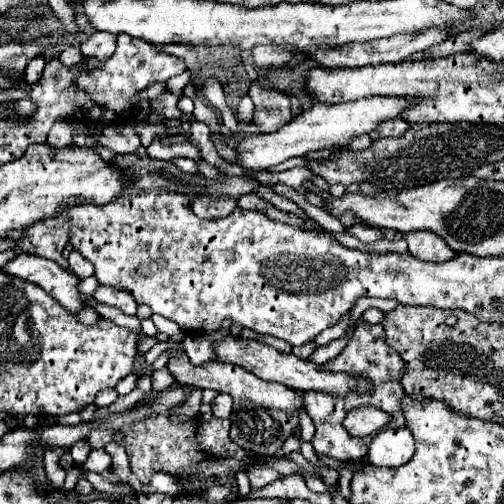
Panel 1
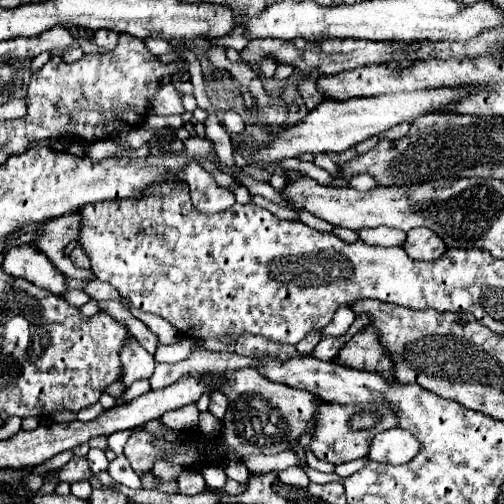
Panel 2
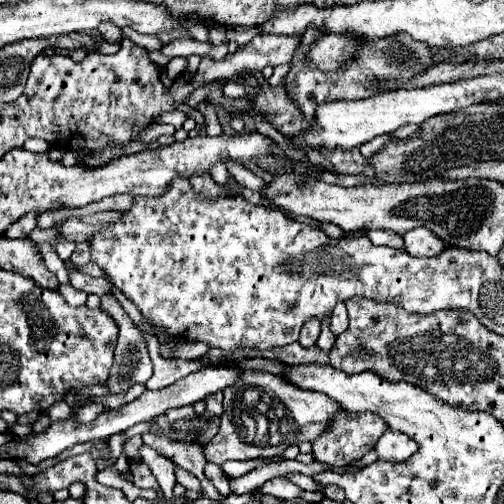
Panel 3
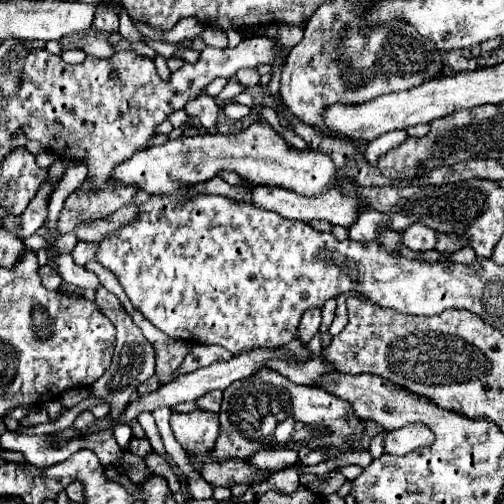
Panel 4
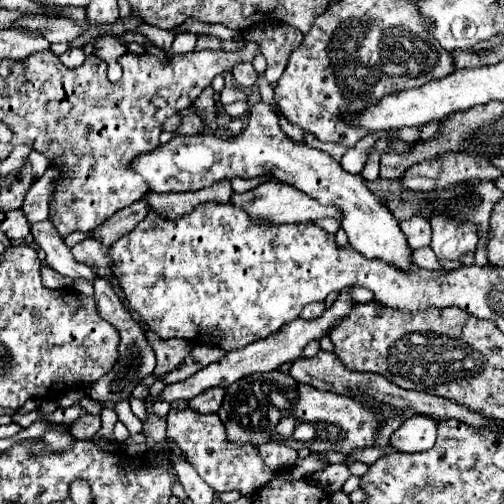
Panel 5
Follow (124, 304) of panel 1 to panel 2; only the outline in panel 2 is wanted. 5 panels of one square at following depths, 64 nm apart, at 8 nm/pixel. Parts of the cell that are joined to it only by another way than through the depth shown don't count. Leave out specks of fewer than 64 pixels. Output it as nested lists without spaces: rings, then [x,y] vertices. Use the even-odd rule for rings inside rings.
[[[94,280],[88,284],[86,294],[90,294],[94,300],[122,300],[120,292],[116,292],[116,288],[112,288],[110,284],[104,284],[100,280]]]

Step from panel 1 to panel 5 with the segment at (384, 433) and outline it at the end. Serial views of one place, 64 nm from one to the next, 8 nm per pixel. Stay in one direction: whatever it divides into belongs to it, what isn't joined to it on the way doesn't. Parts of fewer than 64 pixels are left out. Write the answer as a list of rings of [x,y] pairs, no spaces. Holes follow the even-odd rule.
[[[414,416],[406,420],[392,436],[390,444],[398,452],[424,452],[436,442],[436,422],[428,416]]]

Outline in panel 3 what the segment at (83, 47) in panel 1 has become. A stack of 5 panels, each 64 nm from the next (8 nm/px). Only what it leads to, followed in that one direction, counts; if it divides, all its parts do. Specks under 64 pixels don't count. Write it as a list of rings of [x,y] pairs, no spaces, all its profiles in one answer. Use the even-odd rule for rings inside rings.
[[[102,22],[102,24],[98,26],[98,32],[100,32],[102,40],[108,42],[108,44],[116,44],[116,42],[122,40],[122,32],[120,32],[114,24],[110,24],[110,22]]]

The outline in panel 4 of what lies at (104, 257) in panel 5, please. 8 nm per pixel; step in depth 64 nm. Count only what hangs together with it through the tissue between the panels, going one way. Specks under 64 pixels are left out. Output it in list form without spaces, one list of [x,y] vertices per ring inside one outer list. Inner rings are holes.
[[[78,242],[76,248],[72,250],[72,258],[80,266],[94,260],[94,254],[96,254],[96,244],[92,244],[92,242]]]

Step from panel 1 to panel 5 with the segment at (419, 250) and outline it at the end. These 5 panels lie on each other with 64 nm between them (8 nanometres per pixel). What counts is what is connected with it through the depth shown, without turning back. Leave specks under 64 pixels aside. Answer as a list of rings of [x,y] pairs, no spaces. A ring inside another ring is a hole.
[[[414,216],[412,220],[406,220],[400,224],[400,230],[406,236],[406,242],[410,248],[424,248],[430,246],[430,238],[432,238],[432,230],[430,230],[430,222],[426,218]]]

